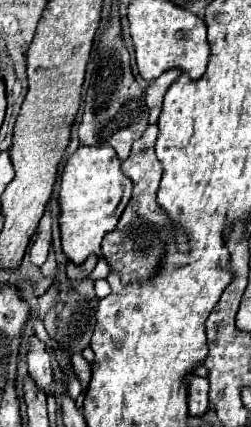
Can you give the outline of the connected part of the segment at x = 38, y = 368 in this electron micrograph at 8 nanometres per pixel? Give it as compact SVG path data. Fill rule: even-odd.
M30 339L30 351L28 351L28 373L48 397L54 395L54 377L52 377L52 365L50 365L50 353L46 351L46 345L38 339Z

